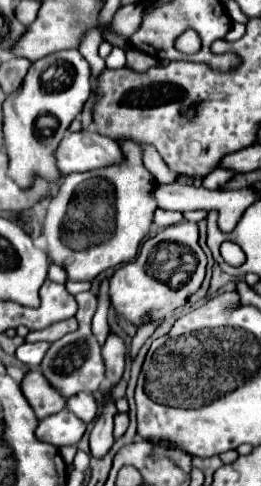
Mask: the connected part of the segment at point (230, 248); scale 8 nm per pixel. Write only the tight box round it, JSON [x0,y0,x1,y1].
[220,241,245,267]

